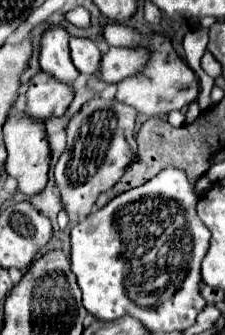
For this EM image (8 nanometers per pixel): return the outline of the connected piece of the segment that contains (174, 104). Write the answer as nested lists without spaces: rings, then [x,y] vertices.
[[[107,24],[103,30],[103,36],[109,42],[109,46],[127,46],[130,48],[143,46],[149,48],[153,54],[149,64],[145,66],[145,70],[119,82],[119,90],[115,94],[115,98],[119,102],[133,106],[141,114],[159,116],[159,114],[169,114],[173,110],[181,110],[197,98],[199,94],[198,78],[195,72],[177,56],[169,38],[165,38],[161,34],[139,34],[125,24]]]

